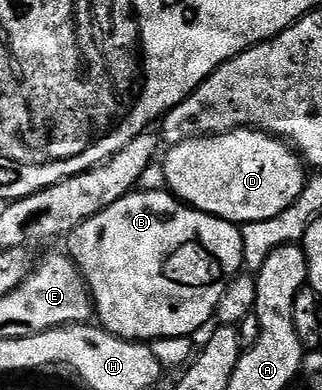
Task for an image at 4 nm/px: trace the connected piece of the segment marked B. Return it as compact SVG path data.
M160 189L158 191L134 190L119 199L118 202L111 203L108 210L92 215L90 219L75 228L71 235L66 238L68 244L67 253L75 261L80 273L88 284L92 294L94 312L99 325L112 335L123 340L135 340L137 342L155 342L164 338L184 337L196 334L200 328L204 327L215 317L218 302L224 297L225 290L232 280L241 273L244 265L244 239L241 238L240 228L225 219L220 219L214 215L191 208L183 201L177 200L171 192Z

